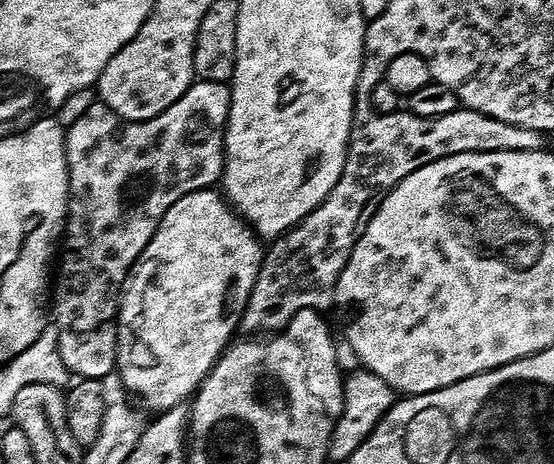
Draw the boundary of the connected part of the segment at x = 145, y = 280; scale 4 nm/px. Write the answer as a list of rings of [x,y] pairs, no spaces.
[[[215,187],[203,188],[178,198],[178,202],[174,202],[174,206],[170,206],[170,210],[166,210],[166,214],[162,214],[162,222],[154,230],[150,242],[146,242],[142,254],[132,266],[126,287],[120,293],[118,315],[115,319],[116,366],[114,372],[115,375],[120,377],[125,389],[133,397],[141,396],[153,408],[153,413],[159,414],[165,412],[168,408],[173,408],[175,404],[184,404],[195,393],[196,389],[200,387],[200,383],[208,377],[208,371],[215,366],[217,358],[222,355],[224,349],[233,339],[232,331],[237,331],[240,315],[244,313],[244,307],[248,304],[264,254],[265,249],[262,247],[261,237],[256,235],[253,228],[243,220],[240,213],[228,203],[227,199]]]

